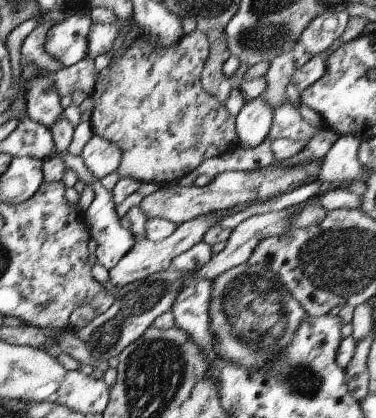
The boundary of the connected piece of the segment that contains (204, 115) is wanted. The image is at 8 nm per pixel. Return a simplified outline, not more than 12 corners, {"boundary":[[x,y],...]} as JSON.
{"boundary":[[196,27],[98,73],[92,133],[116,173],[178,183],[236,149]]}

